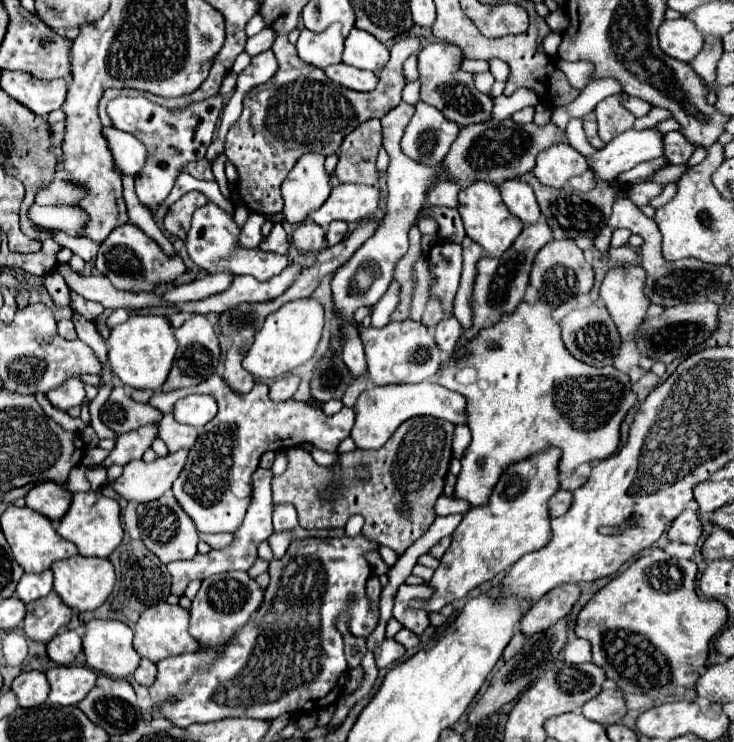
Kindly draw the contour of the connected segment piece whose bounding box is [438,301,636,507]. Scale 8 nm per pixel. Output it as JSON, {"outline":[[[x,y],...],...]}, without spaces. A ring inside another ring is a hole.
{"outline":[[[538,301],[536,305],[520,303],[518,309],[516,309],[512,315],[502,317],[492,329],[480,331],[480,335],[478,335],[474,341],[470,341],[468,347],[470,347],[470,349],[468,349],[470,355],[468,355],[466,359],[460,359],[460,361],[454,361],[454,359],[452,359],[452,361],[446,361],[446,363],[442,365],[442,371],[440,371],[440,377],[438,377],[438,383],[440,383],[440,385],[444,385],[444,387],[450,389],[450,391],[458,391],[460,395],[466,397],[466,403],[468,403],[468,405],[466,405],[466,415],[468,415],[468,417],[466,417],[466,425],[468,425],[470,431],[472,431],[472,441],[470,441],[470,445],[464,449],[462,469],[460,469],[458,479],[456,479],[456,485],[454,485],[454,493],[452,493],[454,499],[464,499],[470,507],[488,505],[490,493],[492,493],[494,485],[498,483],[498,477],[500,477],[510,465],[514,465],[514,463],[518,463],[518,461],[524,461],[526,457],[534,457],[536,453],[546,451],[548,447],[558,447],[558,449],[562,451],[562,455],[560,455],[560,473],[562,473],[562,475],[574,471],[574,469],[576,469],[578,465],[582,465],[582,463],[592,463],[592,461],[606,459],[606,457],[610,457],[610,455],[616,451],[616,447],[618,447],[618,443],[620,443],[620,423],[622,423],[622,419],[626,417],[628,409],[636,403],[636,393],[632,391],[632,383],[630,383],[630,379],[628,379],[626,373],[622,373],[622,371],[618,371],[618,369],[614,369],[614,367],[602,367],[602,369],[598,369],[598,367],[590,367],[590,365],[578,361],[578,359],[574,359],[574,357],[566,351],[566,347],[564,347],[564,343],[562,343],[562,339],[560,339],[560,325],[554,321],[554,317],[552,317],[552,307],[550,307],[548,303],[544,303],[544,301]]]}

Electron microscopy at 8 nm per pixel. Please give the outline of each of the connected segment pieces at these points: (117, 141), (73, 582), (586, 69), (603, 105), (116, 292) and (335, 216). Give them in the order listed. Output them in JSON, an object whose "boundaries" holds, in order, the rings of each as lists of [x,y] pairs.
{"boundaries":[[[[104,129],[106,141],[110,145],[110,151],[114,155],[116,165],[120,165],[122,173],[140,173],[146,165],[146,147],[142,141],[138,141],[132,133],[118,131],[118,129]]],[[[76,555],[70,559],[62,559],[52,565],[52,571],[54,571],[54,591],[62,597],[66,605],[78,611],[94,611],[96,607],[100,607],[110,597],[116,581],[112,563],[108,559],[98,557]]],[[[556,61],[556,65],[576,89],[582,90],[592,81],[594,66],[590,61]]],[[[616,93],[606,97],[596,105],[596,119],[598,119],[598,135],[604,143],[612,141],[618,133],[624,133],[634,125],[634,115],[622,105],[624,95]]],[[[66,263],[58,265],[58,273],[66,279],[68,287],[80,293],[84,299],[98,301],[110,309],[118,309],[118,307],[142,309],[148,305],[150,307],[158,305],[160,301],[156,293],[122,293],[120,289],[114,289],[114,285],[110,285],[110,279],[100,277],[100,273],[98,275],[78,275]]],[[[338,185],[332,189],[326,203],[310,213],[310,219],[320,227],[332,221],[358,223],[374,215],[378,209],[378,187],[368,185]]]]}

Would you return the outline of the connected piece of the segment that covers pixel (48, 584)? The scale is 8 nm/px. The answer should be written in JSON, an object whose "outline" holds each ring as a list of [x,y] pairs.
{"outline":[[[44,571],[38,575],[24,575],[18,583],[16,595],[22,601],[30,603],[40,597],[46,597],[50,591],[52,591],[52,571]]]}

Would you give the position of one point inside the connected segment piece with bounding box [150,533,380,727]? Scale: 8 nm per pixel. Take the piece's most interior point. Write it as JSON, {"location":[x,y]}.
{"location":[288,658]}

